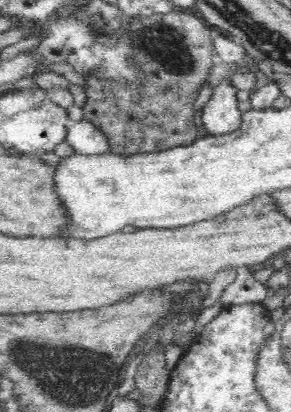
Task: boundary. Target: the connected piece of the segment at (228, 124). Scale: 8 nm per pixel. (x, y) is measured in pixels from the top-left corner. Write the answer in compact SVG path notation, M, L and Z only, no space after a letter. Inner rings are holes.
M226 76L212 91L211 99L202 110L203 125L209 136L219 136L232 133L241 127L242 114L238 108L238 89L232 84L232 76Z

